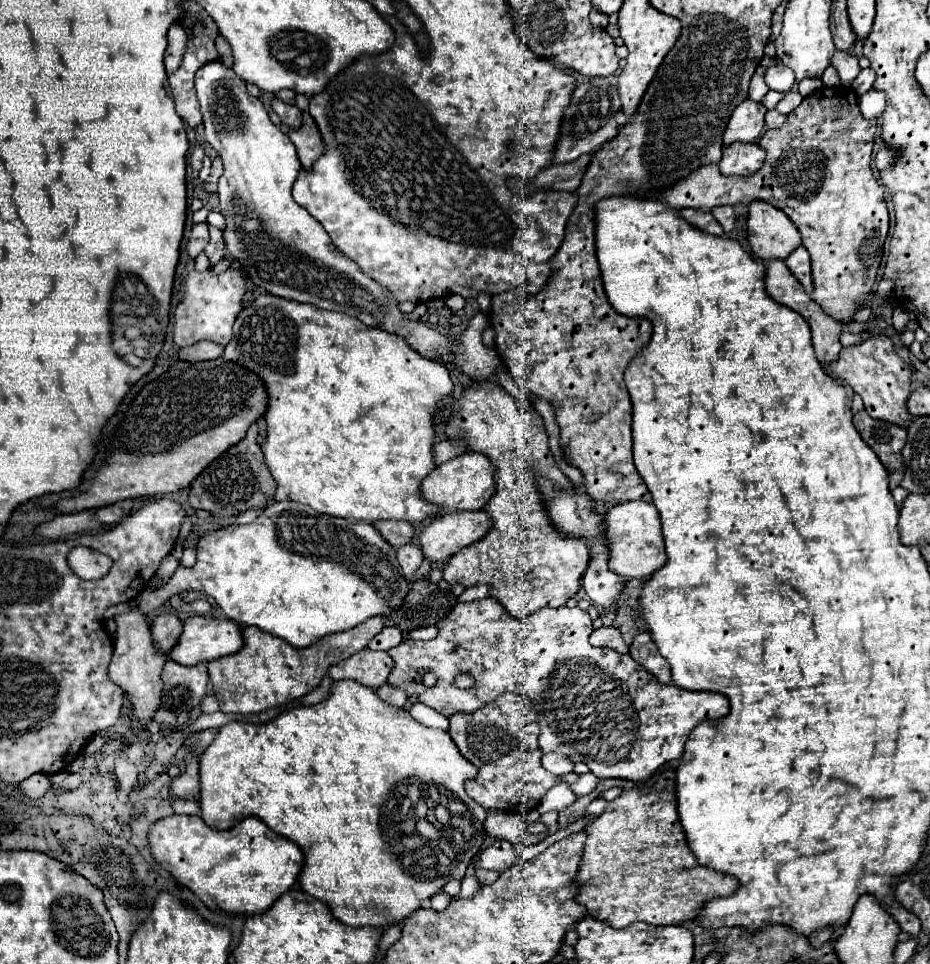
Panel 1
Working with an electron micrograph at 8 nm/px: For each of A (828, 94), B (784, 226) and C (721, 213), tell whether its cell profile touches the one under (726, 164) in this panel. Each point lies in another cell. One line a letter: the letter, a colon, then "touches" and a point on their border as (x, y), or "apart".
A: touches (745, 175)
B: apart
C: apart

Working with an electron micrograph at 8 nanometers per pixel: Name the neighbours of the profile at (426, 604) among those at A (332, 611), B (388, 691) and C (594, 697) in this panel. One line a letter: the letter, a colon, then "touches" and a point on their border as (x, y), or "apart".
A: touches (401, 602)
B: apart
C: touches (446, 614)

